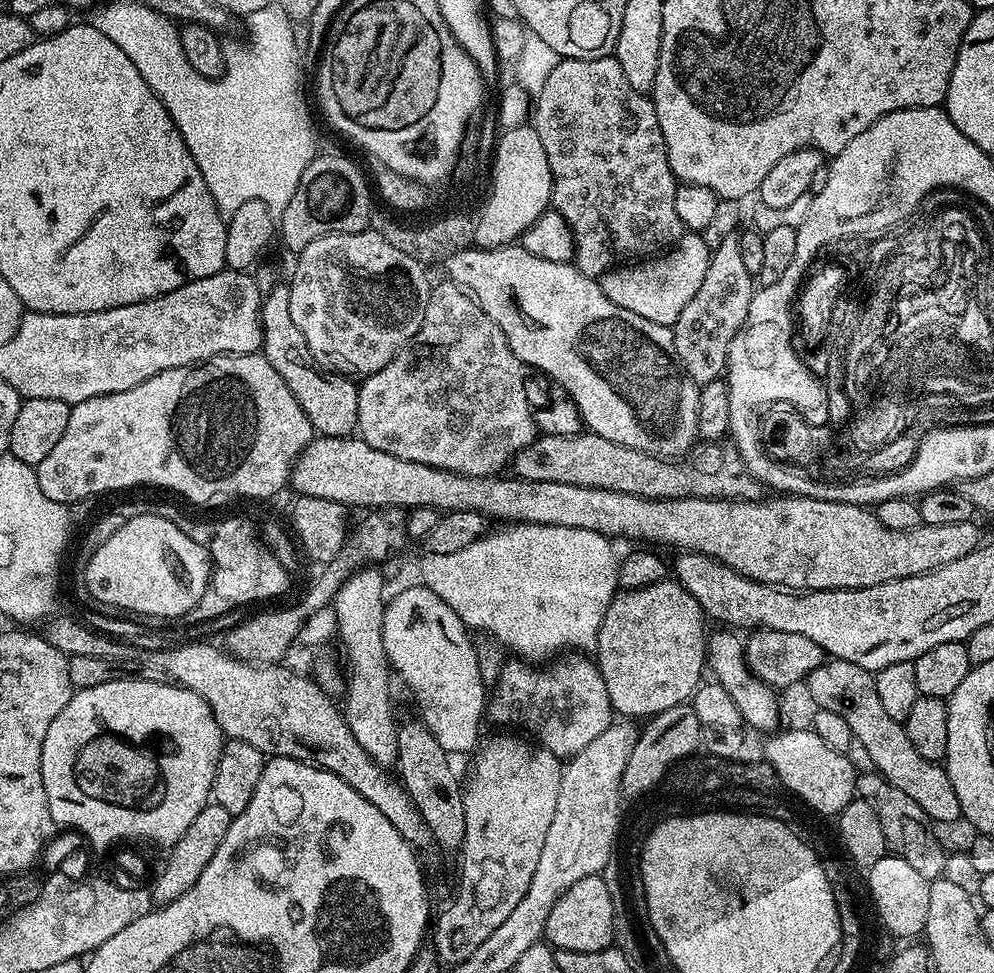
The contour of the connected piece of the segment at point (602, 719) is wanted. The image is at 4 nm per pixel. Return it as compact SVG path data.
M570 654L553 659L547 666L509 659L486 704L490 720L492 716L496 724L509 724L509 729L527 734L561 758L571 758L586 750L602 730L612 725L614 713L600 669L584 656L587 655Z

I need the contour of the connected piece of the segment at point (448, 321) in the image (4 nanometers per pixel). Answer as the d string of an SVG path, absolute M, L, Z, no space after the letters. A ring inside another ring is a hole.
M437 283L433 287L430 298L424 305L424 317L418 334L414 334L411 342L386 367L378 370L378 374L363 377L358 394L358 422L356 423L358 436L370 446L374 446L374 450L386 450L386 454L394 454L394 458L406 458L406 462L422 462L438 470L457 472L467 476L494 476L503 473L504 467L507 464L509 467L510 461L526 446L530 446L538 435L534 408L533 405L528 405L528 388L524 385L526 366L516 357L514 350L510 350L510 342L506 342L506 334L502 334L502 330L494 326L490 314L486 314L479 308L471 295L459 284L443 283L440 285Z

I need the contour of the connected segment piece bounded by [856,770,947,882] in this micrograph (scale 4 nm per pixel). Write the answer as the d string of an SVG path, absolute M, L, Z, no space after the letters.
M875 771L859 773L856 778L856 796L869 803L882 825L882 834L886 839L888 852L905 859L922 878L929 882L939 879L945 868L946 850L934 842L930 832L931 823L918 802L907 797L881 774Z

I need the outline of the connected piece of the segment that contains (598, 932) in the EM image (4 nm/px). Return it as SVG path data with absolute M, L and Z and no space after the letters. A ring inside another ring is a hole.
M601 875L587 876L582 882L574 882L562 898L554 904L554 910L550 910L550 918L546 918L546 930L544 936L547 943L556 950L578 950L579 952L597 952L603 948L613 947L612 935L614 934L614 907L610 900L610 893L606 890L606 884Z

